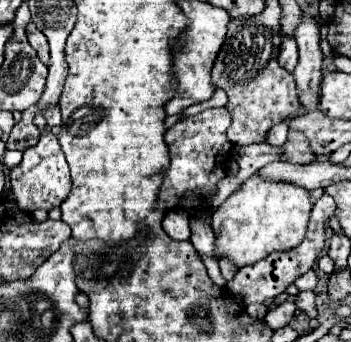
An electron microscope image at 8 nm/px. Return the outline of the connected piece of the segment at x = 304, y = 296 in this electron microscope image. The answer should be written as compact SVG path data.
M313 290L299 292L295 296L295 306L301 308L309 318L315 318L317 316L317 310L315 310L315 292Z

